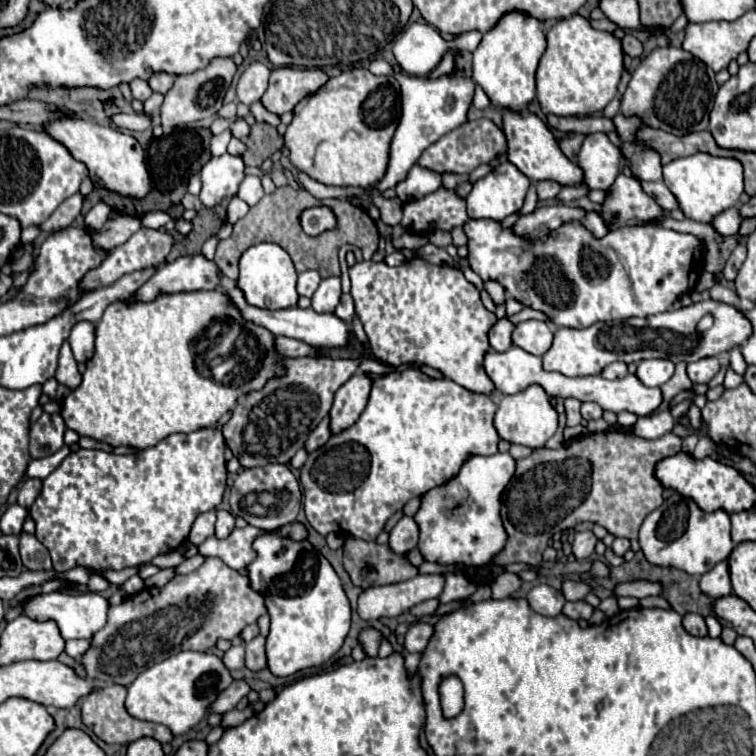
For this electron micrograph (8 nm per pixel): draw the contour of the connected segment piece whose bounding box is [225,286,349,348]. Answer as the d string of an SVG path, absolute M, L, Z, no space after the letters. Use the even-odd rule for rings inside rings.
M239 286L225 290L225 294L229 294L229 302L233 302L233 306L237 306L237 310L241 310L241 314L245 314L245 318L249 318L249 322L253 322L257 326L265 326L275 336L287 336L287 338L303 340L311 346L327 346L327 348L341 348L341 346L347 346L347 342L349 342L349 326L345 322L341 322L335 314L317 314L313 308L303 310L299 306L285 308L285 310L265 310L265 308L249 306L249 302L245 302L245 296Z

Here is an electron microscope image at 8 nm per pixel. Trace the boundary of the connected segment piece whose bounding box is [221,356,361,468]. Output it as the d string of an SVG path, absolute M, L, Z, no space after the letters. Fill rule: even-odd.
M303 356L303 358L285 358L279 362L285 368L283 376L269 378L269 382L261 388L255 390L253 394L245 394L239 398L233 416L229 422L221 428L225 442L233 450L235 458L239 458L243 468L255 468L255 466L265 466L271 462L277 464L287 464L299 448L303 448L307 436L315 430L315 426L325 418L331 410L333 396L335 392L359 370L361 358L313 358L313 356Z

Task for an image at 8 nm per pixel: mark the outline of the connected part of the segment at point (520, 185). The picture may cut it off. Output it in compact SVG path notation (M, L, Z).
M501 162L491 174L473 184L467 196L467 214L477 220L501 222L523 206L529 178L511 162Z

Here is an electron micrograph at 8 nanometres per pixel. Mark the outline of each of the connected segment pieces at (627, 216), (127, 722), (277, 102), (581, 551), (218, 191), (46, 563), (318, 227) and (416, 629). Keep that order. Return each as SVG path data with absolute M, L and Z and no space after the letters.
M620 173L613 186L605 190L609 198L601 204L599 216L605 220L609 228L621 226L645 226L661 222L667 214L641 190L641 182L635 176Z
M99 686L93 692L89 692L83 698L81 704L81 718L83 724L103 742L109 744L129 744L133 740L139 740L143 736L151 736L161 744L169 744L173 740L173 732L163 726L163 724L155 724L155 722L143 722L137 720L133 716L129 716L129 712L125 710L125 688L123 686Z
M283 66L275 68L269 78L269 88L261 98L261 104L281 116L297 106L299 100L303 100L309 94L315 94L329 76L321 68L300 68Z
M577 532L573 536L573 554L577 556L577 560L585 560L585 558L591 558L593 552L595 552L595 544L597 544L597 538L593 532Z
M223 154L223 156L211 158L201 170L203 190L199 198L203 206L211 208L219 204L225 196L235 196L243 176L245 176L245 164L241 156Z
M21 534L21 560L25 564L27 570L33 570L33 572L41 572L41 570L53 570L51 566L51 556L49 556L49 550L31 534Z
M313 206L313 208L305 208L301 212L299 222L301 222L301 228L305 230L305 234L319 236L337 226L337 216L329 206Z
M425 622L411 624L405 634L405 650L407 652L421 652L427 646L431 634L433 634L431 624L425 624Z

